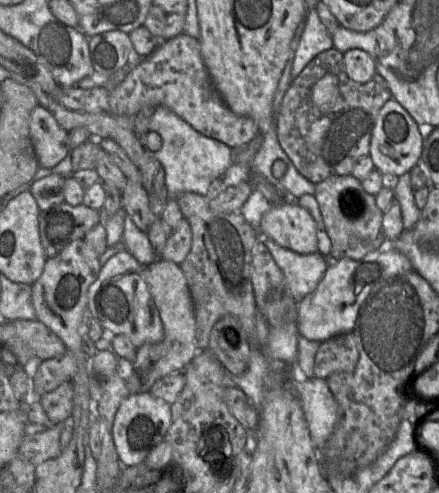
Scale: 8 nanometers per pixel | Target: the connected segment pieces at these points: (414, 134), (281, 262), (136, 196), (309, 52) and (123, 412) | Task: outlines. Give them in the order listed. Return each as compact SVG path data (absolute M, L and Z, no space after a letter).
M389 99L380 109L372 131L369 156L380 173L404 175L419 164L423 136L413 117L394 99Z
M263 238L263 242L282 271L285 283L297 303L316 290L328 268L324 255L320 252L299 254L267 238Z
M128 181L125 189L121 192L121 199L124 213L142 232L146 233L156 218L160 218L152 212L148 195L142 184Z
M308 9L305 28L295 52L291 81L313 58L331 48L333 48L332 36L322 24L316 10Z
M150 392L130 394L117 410L112 434L123 467L145 461L149 452L166 436L171 423L171 404L154 397Z

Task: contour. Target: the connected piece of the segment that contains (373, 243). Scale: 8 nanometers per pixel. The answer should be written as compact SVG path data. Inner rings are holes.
M353 175L334 176L316 184L314 197L331 241L330 256L335 260L360 260L388 245L382 227L384 213L378 208L375 196L367 193Z

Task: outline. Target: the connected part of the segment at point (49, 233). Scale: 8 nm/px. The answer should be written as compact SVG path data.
M63 202L47 211L40 211L39 235L46 258L57 256L71 242L84 239L85 235L99 223L103 223L102 210L92 209L84 204L71 206Z

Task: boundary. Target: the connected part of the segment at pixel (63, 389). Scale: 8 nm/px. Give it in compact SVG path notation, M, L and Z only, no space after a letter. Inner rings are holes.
M68 382L40 397L39 402L51 424L70 420L74 404L74 386Z

